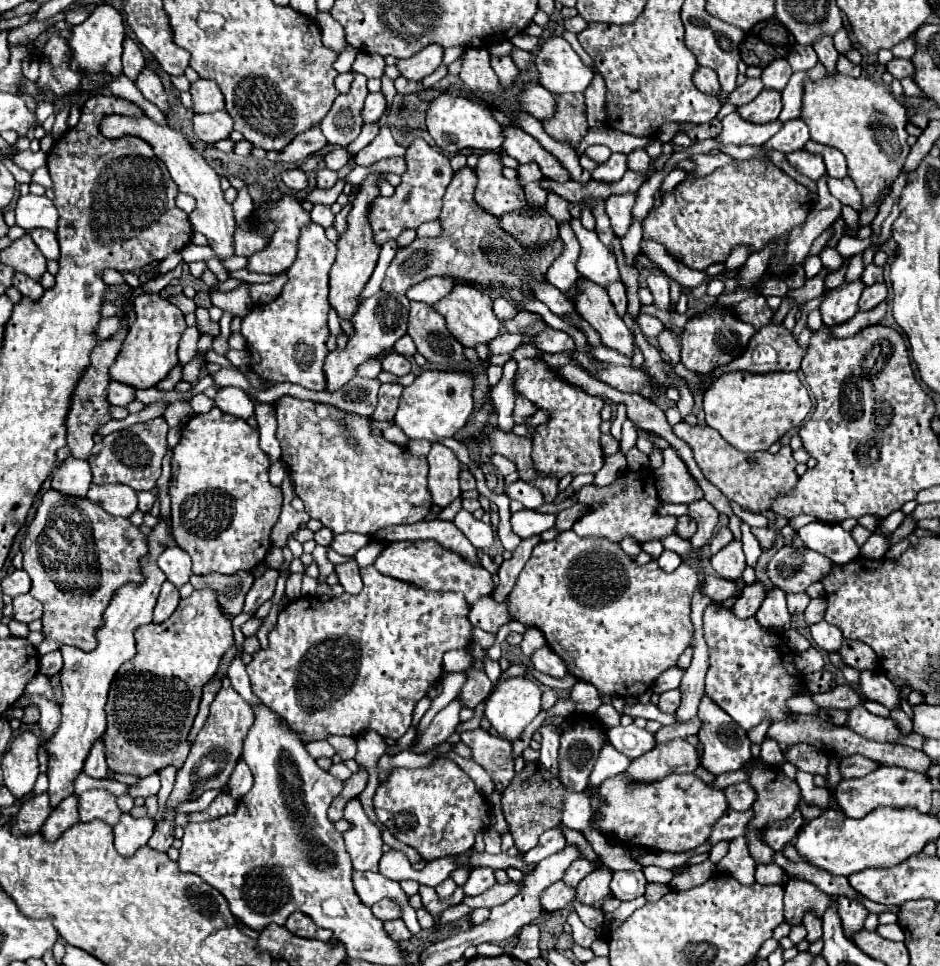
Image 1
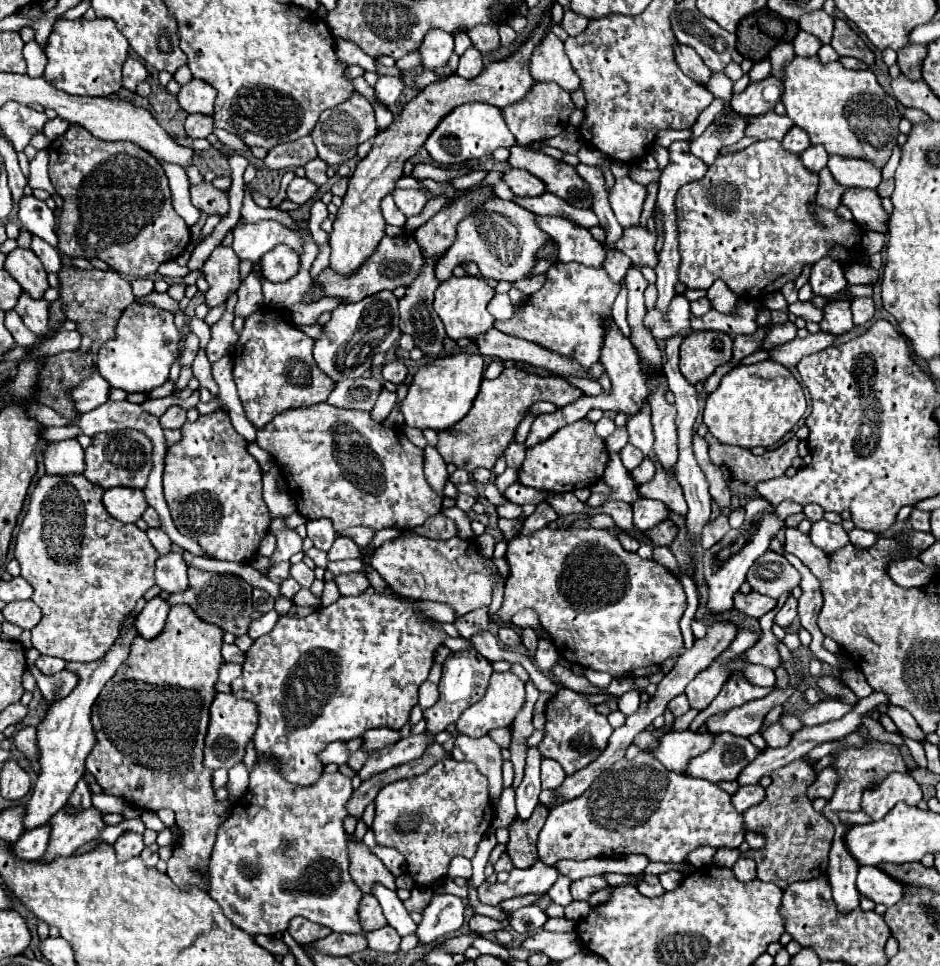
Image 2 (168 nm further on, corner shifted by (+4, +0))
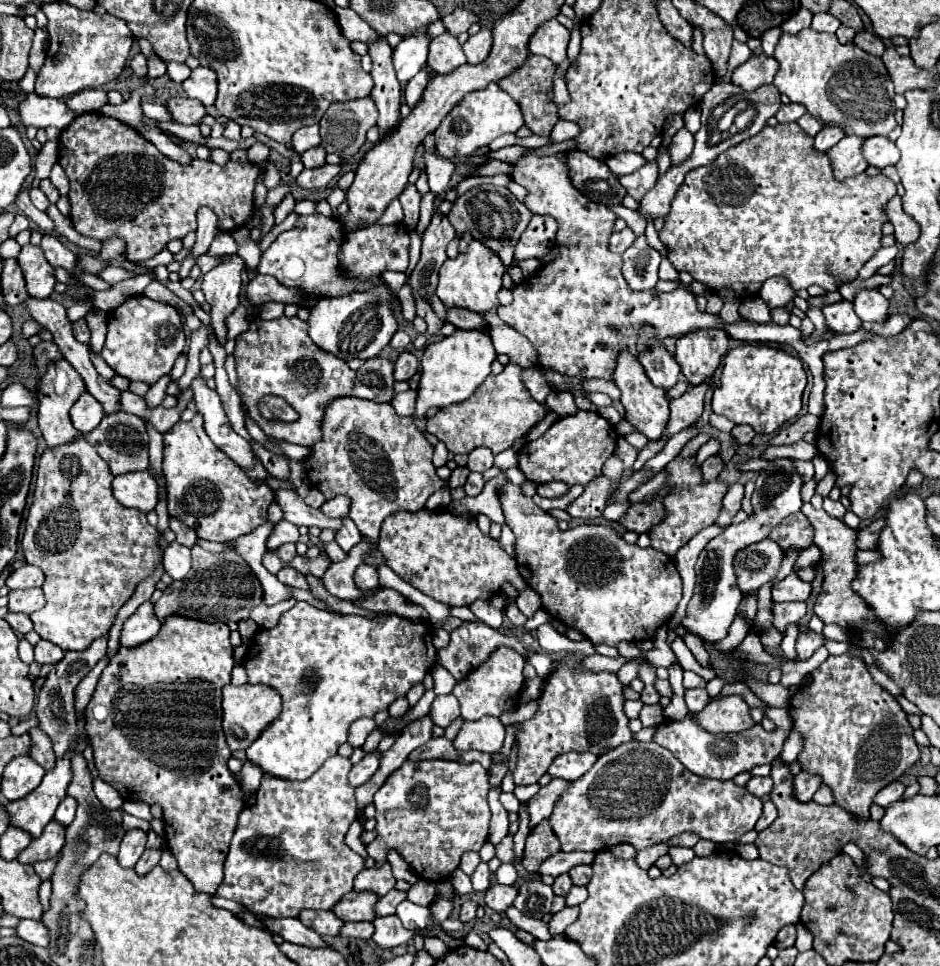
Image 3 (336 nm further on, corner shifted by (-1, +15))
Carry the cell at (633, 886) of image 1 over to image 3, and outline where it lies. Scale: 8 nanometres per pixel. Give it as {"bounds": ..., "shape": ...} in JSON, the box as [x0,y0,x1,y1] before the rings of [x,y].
{"bounds":[567,887,589,905],"shape":[[[573,887],[571,891],[569,891],[569,895],[567,895],[567,905],[579,905],[579,903],[583,903],[585,899],[587,899],[587,895],[589,895],[589,891],[587,891],[587,887]]]}

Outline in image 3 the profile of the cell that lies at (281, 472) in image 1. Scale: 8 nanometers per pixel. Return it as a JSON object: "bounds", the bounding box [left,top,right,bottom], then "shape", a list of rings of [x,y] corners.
{"bounds":[267,521,299,549],"shape":[[[283,521],[281,529],[275,529],[275,533],[271,533],[271,537],[267,539],[267,547],[269,549],[279,549],[285,543],[297,543],[297,539],[299,539],[297,525],[293,525],[289,521]]]}

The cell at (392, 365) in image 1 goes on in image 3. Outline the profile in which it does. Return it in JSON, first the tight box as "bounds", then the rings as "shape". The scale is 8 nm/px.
{"bounds":[395,351,419,381],"shape":[[[403,351],[397,361],[395,361],[395,379],[397,381],[407,381],[409,377],[413,377],[419,369],[419,361],[413,353],[409,351]]]}

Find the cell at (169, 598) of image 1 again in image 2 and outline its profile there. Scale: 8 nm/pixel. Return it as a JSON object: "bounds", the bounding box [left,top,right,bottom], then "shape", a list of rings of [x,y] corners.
{"bounds":[134,596,170,640],"shape":[[[160,596],[152,598],[144,606],[144,610],[138,614],[136,622],[134,622],[134,628],[136,628],[138,636],[142,636],[144,640],[156,638],[162,632],[162,628],[164,628],[168,612],[170,612],[170,606],[168,606],[166,600],[162,600]]]}

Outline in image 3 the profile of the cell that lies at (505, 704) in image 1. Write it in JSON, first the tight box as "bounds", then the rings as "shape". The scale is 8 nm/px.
{"bounds":[453,647,525,721],"shape":[[[509,647],[497,649],[487,659],[487,665],[479,665],[479,669],[475,669],[475,673],[467,677],[467,681],[461,681],[455,685],[453,695],[461,705],[461,717],[465,721],[477,721],[485,715],[501,717],[505,711],[509,711],[519,701],[519,691],[525,681],[523,665],[525,665],[525,659],[515,649],[509,649]]]}

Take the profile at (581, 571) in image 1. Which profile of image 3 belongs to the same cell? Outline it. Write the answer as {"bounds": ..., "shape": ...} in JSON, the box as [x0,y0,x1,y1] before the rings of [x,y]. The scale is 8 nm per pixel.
{"bounds":[501,483,683,647],"shape":[[[513,483],[501,487],[501,507],[505,521],[517,537],[515,559],[525,583],[541,595],[543,607],[551,617],[569,629],[581,631],[587,639],[591,639],[593,645],[617,647],[621,641],[641,643],[653,639],[657,629],[665,625],[677,611],[677,605],[683,597],[683,583],[675,567],[675,559],[663,551],[629,545],[623,535],[609,525],[577,525],[573,529],[561,531],[557,521],[539,509],[531,497],[523,497],[521,487]]]}

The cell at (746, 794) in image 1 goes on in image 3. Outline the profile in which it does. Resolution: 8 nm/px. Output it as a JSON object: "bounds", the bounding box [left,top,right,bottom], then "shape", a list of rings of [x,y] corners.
{"bounds":[745,777,773,799],"shape":[[[751,777],[749,783],[745,785],[749,793],[753,793],[755,797],[761,797],[765,799],[769,793],[771,793],[771,787],[773,787],[773,781],[771,777]]]}

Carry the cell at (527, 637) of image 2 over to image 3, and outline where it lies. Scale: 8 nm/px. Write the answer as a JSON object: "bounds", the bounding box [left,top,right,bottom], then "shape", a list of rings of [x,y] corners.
{"bounds":[515,587,541,619],"shape":[[[527,587],[519,597],[517,597],[517,601],[515,601],[515,605],[519,607],[519,611],[527,617],[527,619],[531,619],[533,615],[535,615],[535,611],[539,611],[541,609],[541,601],[539,601],[539,593],[535,593],[535,589],[531,589],[531,587]]]}

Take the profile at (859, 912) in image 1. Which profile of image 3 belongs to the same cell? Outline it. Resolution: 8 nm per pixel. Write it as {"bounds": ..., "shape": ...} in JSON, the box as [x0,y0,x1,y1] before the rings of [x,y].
{"bounds":[789,653,919,821],"shape":[[[849,653],[837,657],[829,655],[811,675],[813,681],[795,693],[789,707],[795,729],[799,729],[805,737],[803,757],[799,761],[803,763],[805,771],[823,777],[823,783],[833,791],[835,805],[851,813],[857,821],[869,821],[869,807],[877,791],[899,779],[919,759],[919,747],[913,739],[907,713],[899,707],[889,691],[873,681],[865,663]]]}

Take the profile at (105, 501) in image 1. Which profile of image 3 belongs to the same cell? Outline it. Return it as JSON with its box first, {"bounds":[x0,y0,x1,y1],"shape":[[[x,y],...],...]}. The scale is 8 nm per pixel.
{"bounds":[113,471,157,513],"shape":[[[149,471],[117,475],[113,479],[113,495],[125,507],[135,507],[143,513],[149,513],[157,505],[157,481]]]}

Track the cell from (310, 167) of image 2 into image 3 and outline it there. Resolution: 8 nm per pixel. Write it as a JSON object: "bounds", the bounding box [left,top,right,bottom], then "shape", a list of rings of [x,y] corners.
{"bounds":[301,145,325,169],"shape":[[[319,145],[319,147],[313,147],[313,149],[307,149],[303,155],[301,155],[301,161],[305,167],[313,169],[313,167],[323,167],[325,165],[325,149]]]}

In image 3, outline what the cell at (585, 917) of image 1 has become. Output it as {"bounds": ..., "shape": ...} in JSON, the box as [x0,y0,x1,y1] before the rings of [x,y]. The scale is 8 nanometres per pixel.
{"bounds":[553,873,573,897],"shape":[[[569,873],[559,875],[559,877],[555,879],[555,883],[553,883],[553,891],[555,891],[555,895],[563,895],[563,897],[569,893],[571,887],[573,887],[573,881],[571,881]]]}

